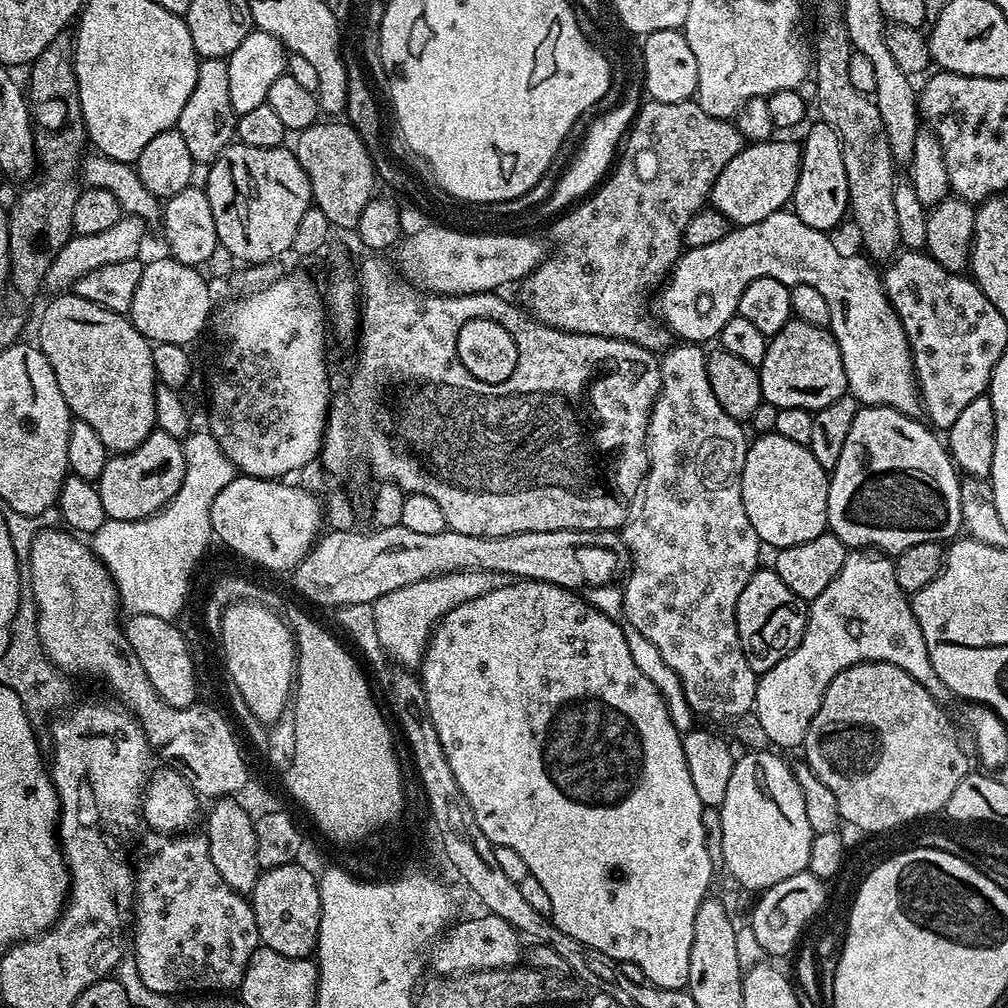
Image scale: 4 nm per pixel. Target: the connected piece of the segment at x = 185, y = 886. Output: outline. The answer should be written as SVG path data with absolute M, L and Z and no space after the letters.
M148 835L140 848L140 861L134 864L136 937L132 948L136 951L134 959L142 982L169 998L181 994L228 994L231 988L239 989L250 958L261 947L258 922L249 897L222 882L222 874L210 862L207 835Z

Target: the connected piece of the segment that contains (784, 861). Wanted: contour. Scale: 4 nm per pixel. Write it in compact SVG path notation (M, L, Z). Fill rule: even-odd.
M748 750L744 757L738 758L734 770L730 772L726 798L718 805L720 852L724 855L724 864L742 887L753 888L756 894L782 882L782 878L794 878L794 874L807 869L814 835L806 814L806 798L802 798L793 765L788 765L775 754L780 755L772 750Z

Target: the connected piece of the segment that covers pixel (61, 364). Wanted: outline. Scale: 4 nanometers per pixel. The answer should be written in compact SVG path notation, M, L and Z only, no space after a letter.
M56 294L52 301L44 308L44 313L40 316L40 341L38 347L50 362L54 374L58 378L58 390L62 390L62 398L66 398L66 406L75 419L86 422L86 426L94 426L94 434L102 438L102 442L109 450L109 453L119 454L129 452L138 447L157 427L155 414L155 390L158 383L156 371L154 370L154 358L152 357L152 344L132 325L131 319L127 315L115 312L109 308L98 306L86 298L75 294Z

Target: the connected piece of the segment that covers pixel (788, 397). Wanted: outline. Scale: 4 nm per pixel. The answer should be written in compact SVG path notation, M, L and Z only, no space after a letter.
M795 318L769 339L766 358L762 358L758 371L762 400L776 408L797 408L813 413L848 392L842 354L831 331Z

